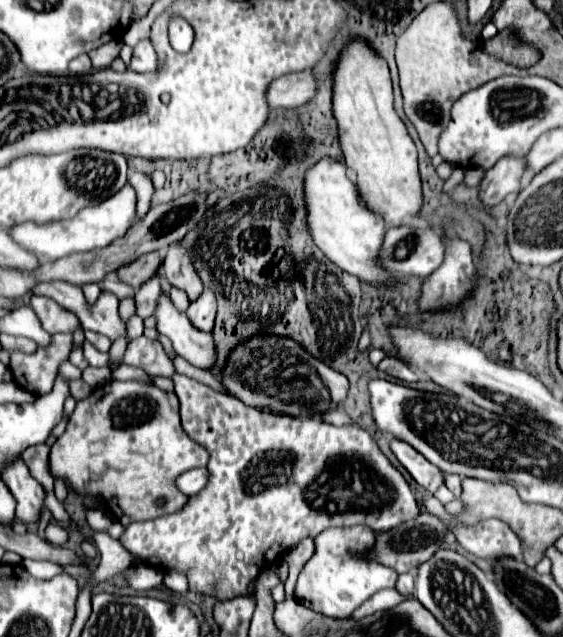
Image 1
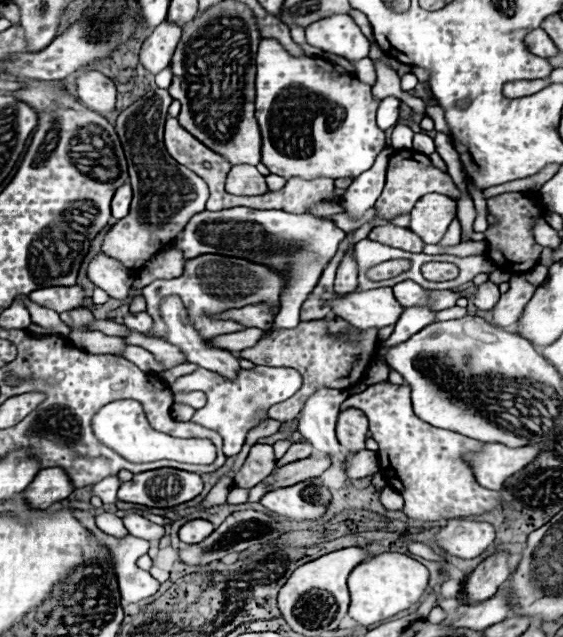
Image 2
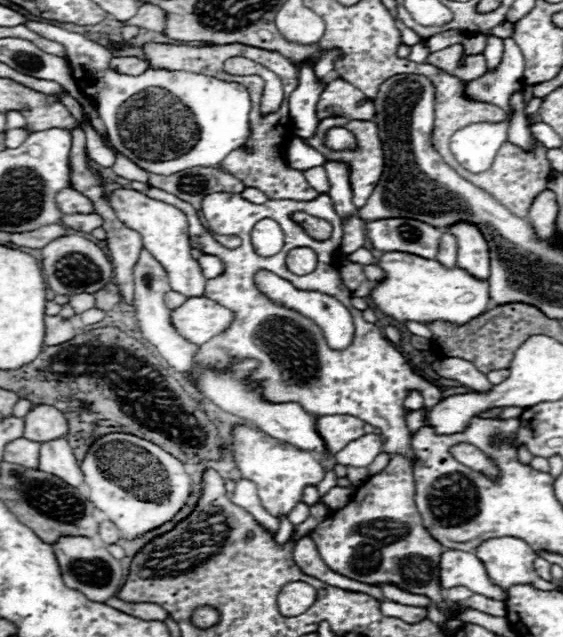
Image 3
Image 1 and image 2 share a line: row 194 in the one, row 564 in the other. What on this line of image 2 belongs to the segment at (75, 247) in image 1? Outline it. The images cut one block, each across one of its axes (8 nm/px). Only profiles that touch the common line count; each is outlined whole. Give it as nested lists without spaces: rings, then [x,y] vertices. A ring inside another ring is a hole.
[[[74,510],[74,516],[94,534],[94,538],[98,540],[98,544],[102,544],[102,548],[108,550],[110,560],[112,560],[112,564],[114,564],[114,574],[116,574],[118,588],[120,588],[120,594],[122,594],[122,600],[124,600],[124,602],[140,602],[140,600],[144,600],[144,598],[148,598],[148,596],[152,596],[152,594],[158,592],[158,586],[160,586],[160,584],[158,584],[146,570],[140,570],[140,568],[136,566],[136,560],[138,560],[142,554],[148,552],[150,542],[138,540],[138,538],[134,538],[134,536],[126,536],[126,538],[108,536],[108,534],[104,534],[102,530],[96,528],[94,516],[92,516],[90,512],[86,512],[86,510]]]

